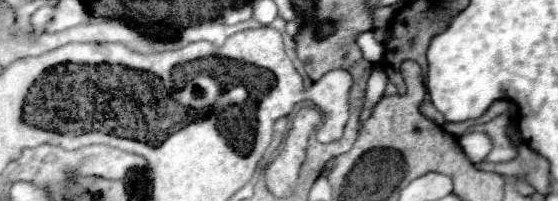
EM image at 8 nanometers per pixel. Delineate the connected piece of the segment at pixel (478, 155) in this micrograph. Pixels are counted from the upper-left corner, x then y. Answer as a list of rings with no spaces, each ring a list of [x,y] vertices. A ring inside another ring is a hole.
[[[464,133],[462,137],[458,137],[458,141],[472,163],[484,161],[492,149],[492,141],[486,133]]]

